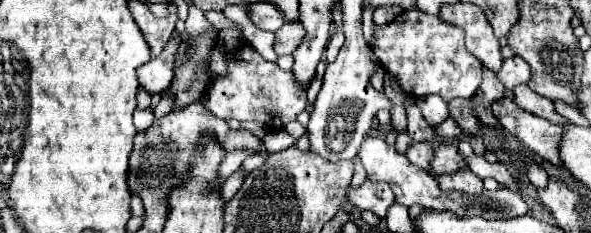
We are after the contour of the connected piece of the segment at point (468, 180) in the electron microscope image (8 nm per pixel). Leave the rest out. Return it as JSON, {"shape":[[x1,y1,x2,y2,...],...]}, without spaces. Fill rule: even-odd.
{"shape":[[469,168,457,170,457,174,441,174,439,186,443,192,461,192,467,196,479,196,483,192,483,180,475,176]]}

